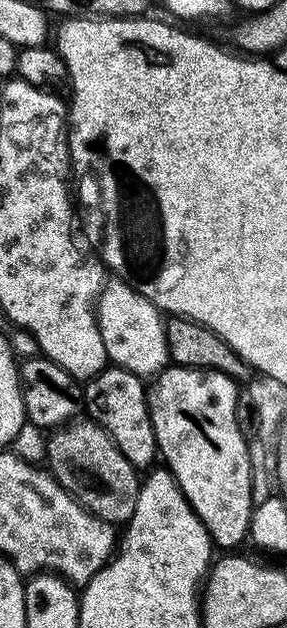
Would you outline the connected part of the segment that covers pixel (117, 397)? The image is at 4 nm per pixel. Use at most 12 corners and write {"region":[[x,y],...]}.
{"region":[[117,367],[84,385],[84,409],[135,469],[160,457],[143,378]]}

